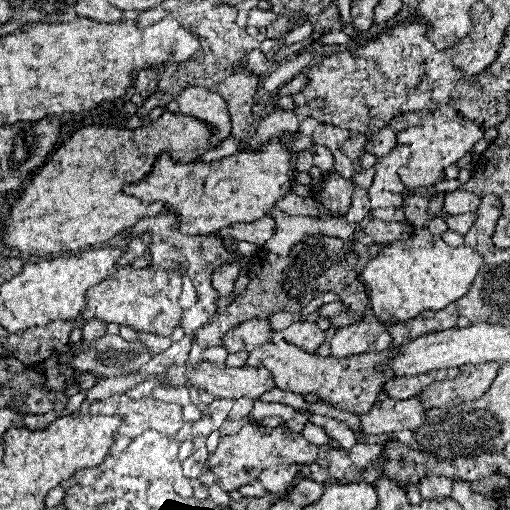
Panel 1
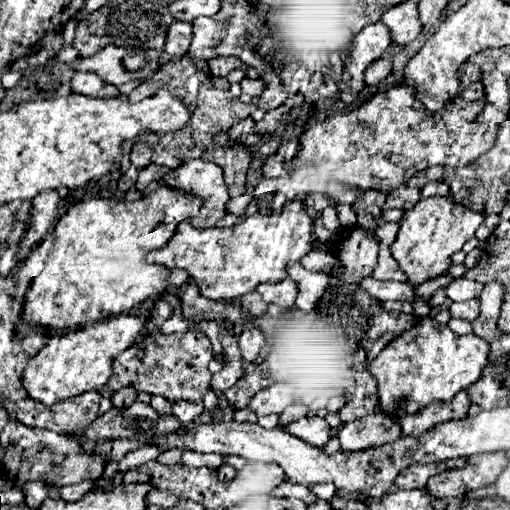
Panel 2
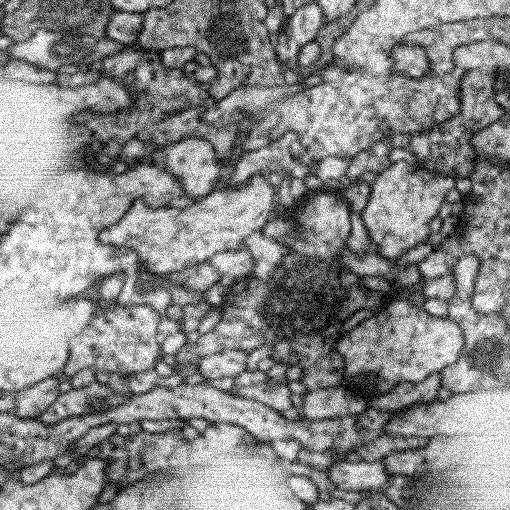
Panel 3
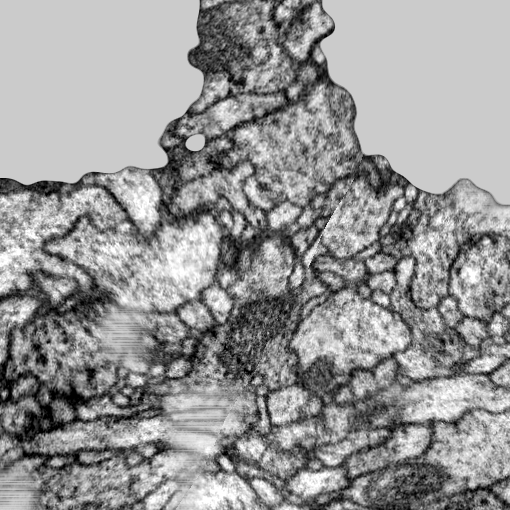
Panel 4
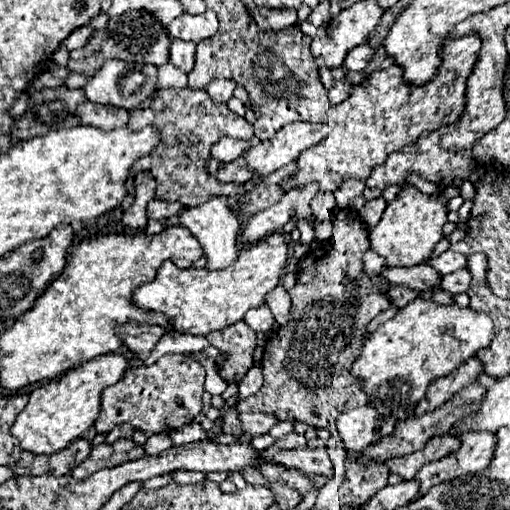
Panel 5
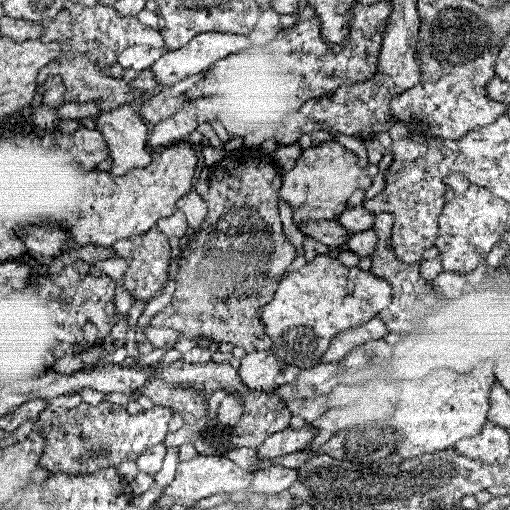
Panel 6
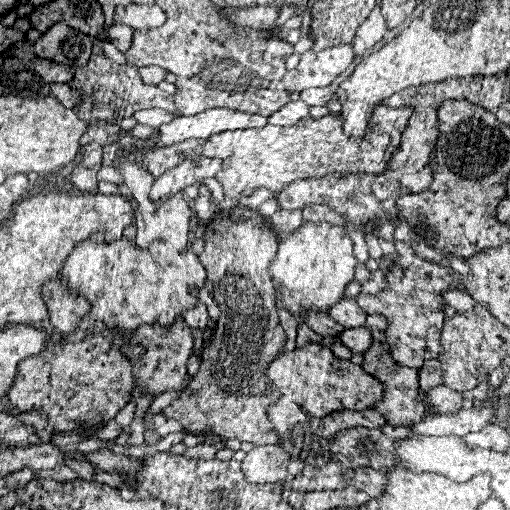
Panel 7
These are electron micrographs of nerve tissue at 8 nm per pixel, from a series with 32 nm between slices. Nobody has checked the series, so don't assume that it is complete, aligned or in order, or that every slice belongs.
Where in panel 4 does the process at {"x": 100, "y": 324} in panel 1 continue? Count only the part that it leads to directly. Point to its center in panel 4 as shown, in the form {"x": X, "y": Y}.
{"x": 25, "y": 385}

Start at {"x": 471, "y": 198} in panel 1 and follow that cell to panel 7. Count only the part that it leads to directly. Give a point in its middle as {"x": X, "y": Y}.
{"x": 349, "y": 316}

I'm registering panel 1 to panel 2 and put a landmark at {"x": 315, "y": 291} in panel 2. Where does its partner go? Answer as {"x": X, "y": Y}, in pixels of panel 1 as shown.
{"x": 288, "y": 231}

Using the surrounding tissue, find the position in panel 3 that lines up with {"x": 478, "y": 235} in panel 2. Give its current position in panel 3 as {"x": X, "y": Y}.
{"x": 452, "y": 200}

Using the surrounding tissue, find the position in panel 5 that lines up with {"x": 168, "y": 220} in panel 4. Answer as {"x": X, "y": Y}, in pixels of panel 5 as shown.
{"x": 243, "y": 246}

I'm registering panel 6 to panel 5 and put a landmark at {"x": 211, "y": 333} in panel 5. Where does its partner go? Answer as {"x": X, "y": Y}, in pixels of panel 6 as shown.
{"x": 120, "y": 241}

